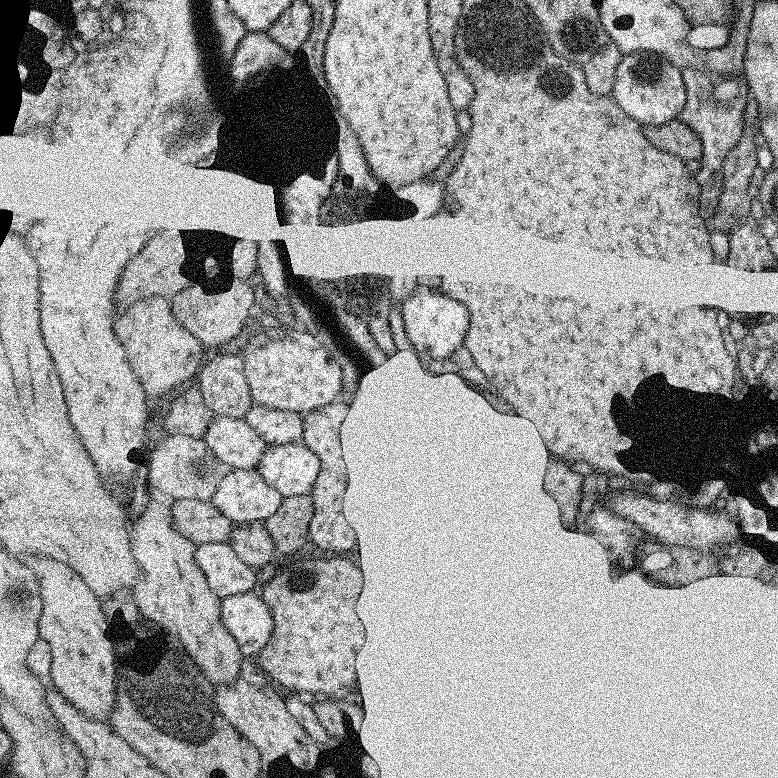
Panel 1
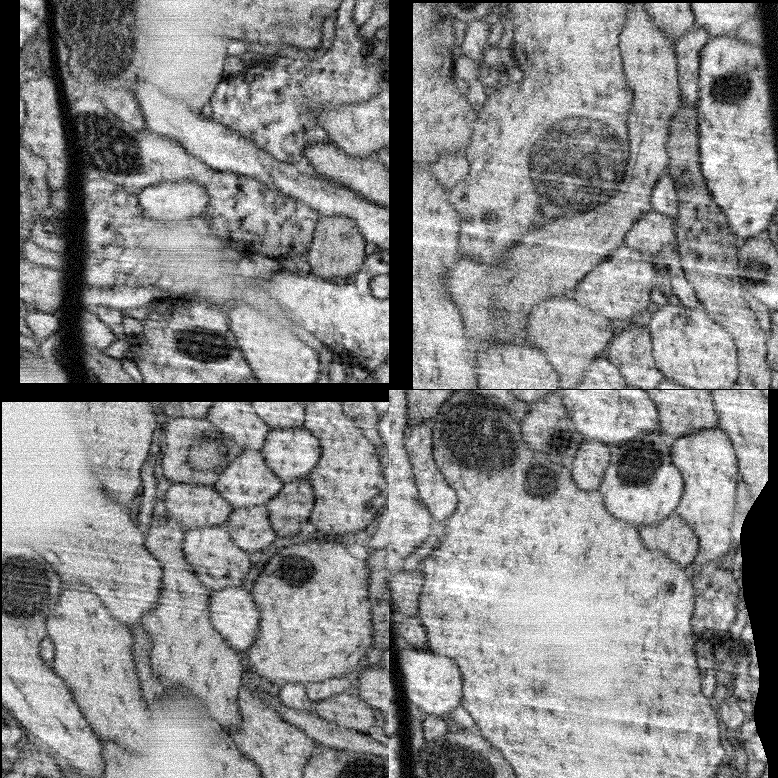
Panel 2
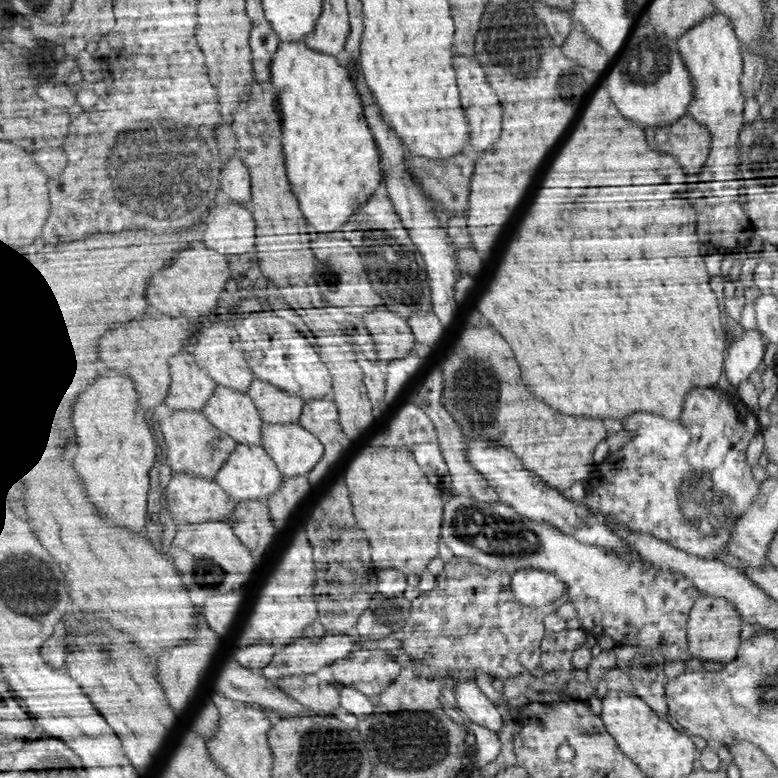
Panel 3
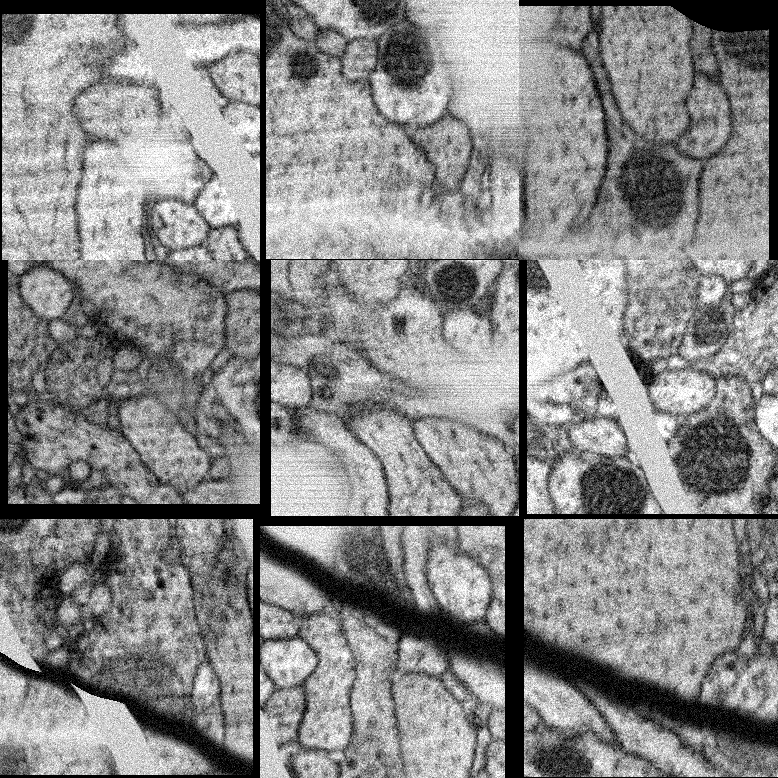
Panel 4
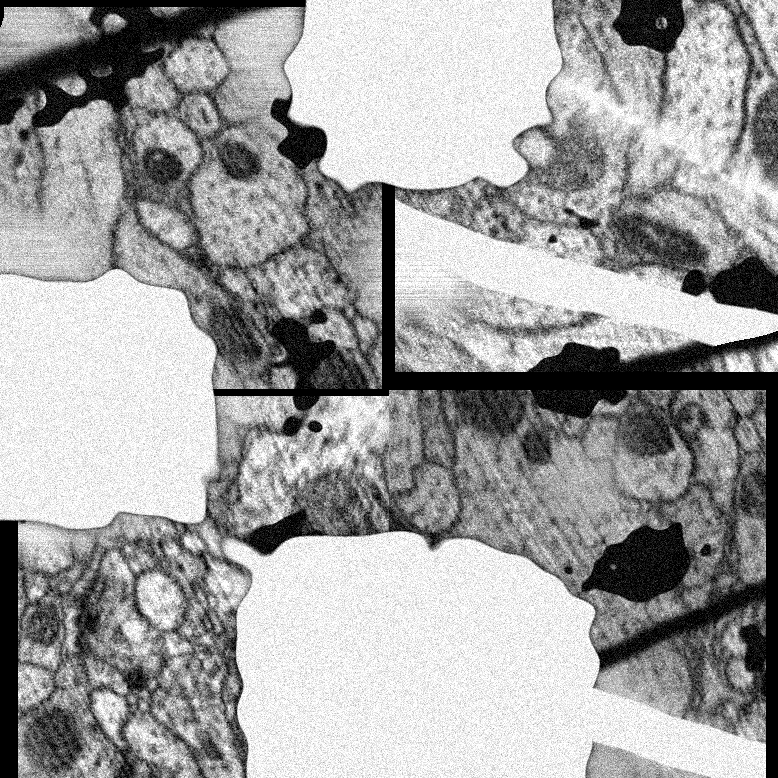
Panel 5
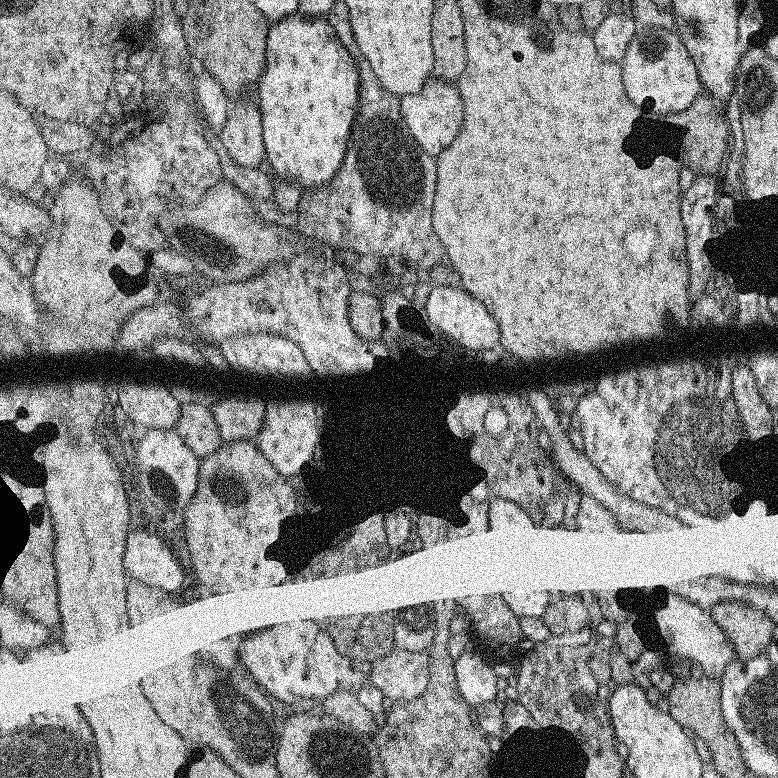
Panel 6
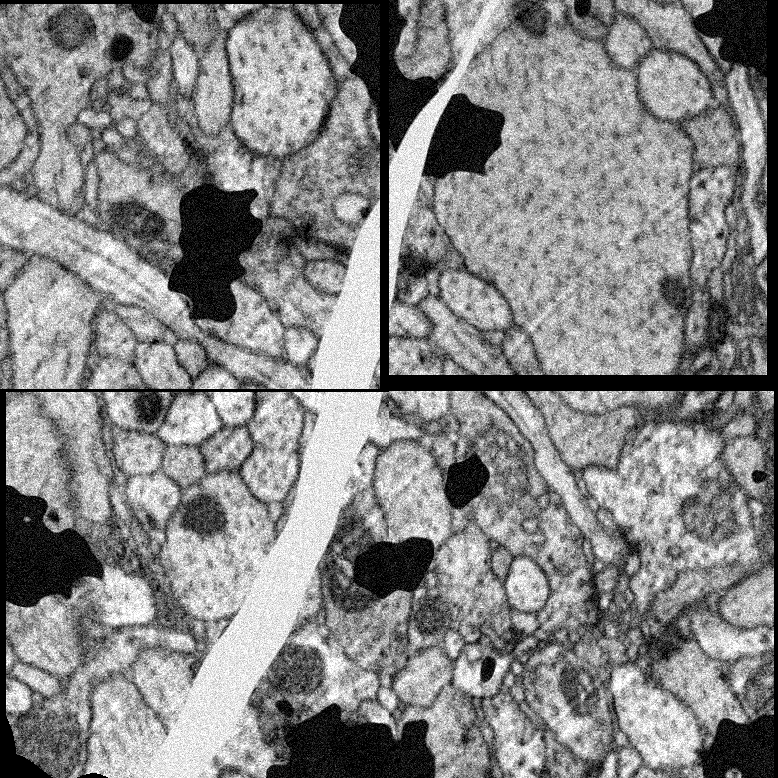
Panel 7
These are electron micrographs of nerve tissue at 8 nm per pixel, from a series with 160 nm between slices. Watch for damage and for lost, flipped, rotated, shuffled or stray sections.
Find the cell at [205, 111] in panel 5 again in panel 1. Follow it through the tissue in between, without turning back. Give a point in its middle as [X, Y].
[256, 547]

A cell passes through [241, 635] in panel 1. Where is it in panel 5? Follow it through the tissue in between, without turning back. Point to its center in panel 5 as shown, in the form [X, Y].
[169, 224]

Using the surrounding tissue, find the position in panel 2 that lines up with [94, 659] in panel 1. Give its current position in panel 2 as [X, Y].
[99, 653]

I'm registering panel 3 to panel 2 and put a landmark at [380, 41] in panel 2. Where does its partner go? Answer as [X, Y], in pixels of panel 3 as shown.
[749, 430]

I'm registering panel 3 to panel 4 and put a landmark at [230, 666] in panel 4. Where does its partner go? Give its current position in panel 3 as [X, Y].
[256, 142]

